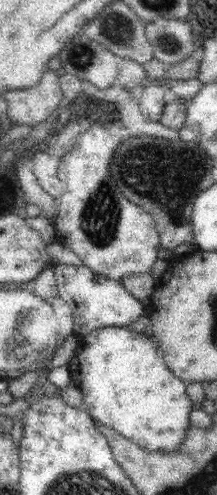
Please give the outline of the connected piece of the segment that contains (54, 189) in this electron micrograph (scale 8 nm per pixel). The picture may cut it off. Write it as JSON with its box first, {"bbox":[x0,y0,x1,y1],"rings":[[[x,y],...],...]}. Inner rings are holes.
{"bbox":[32,152,66,200],"rings":[[[35,152],[32,154],[33,173],[37,178],[41,189],[51,196],[59,200],[60,196],[64,194],[66,185],[57,177],[57,166],[60,157],[55,155],[48,155],[48,153]]]}

